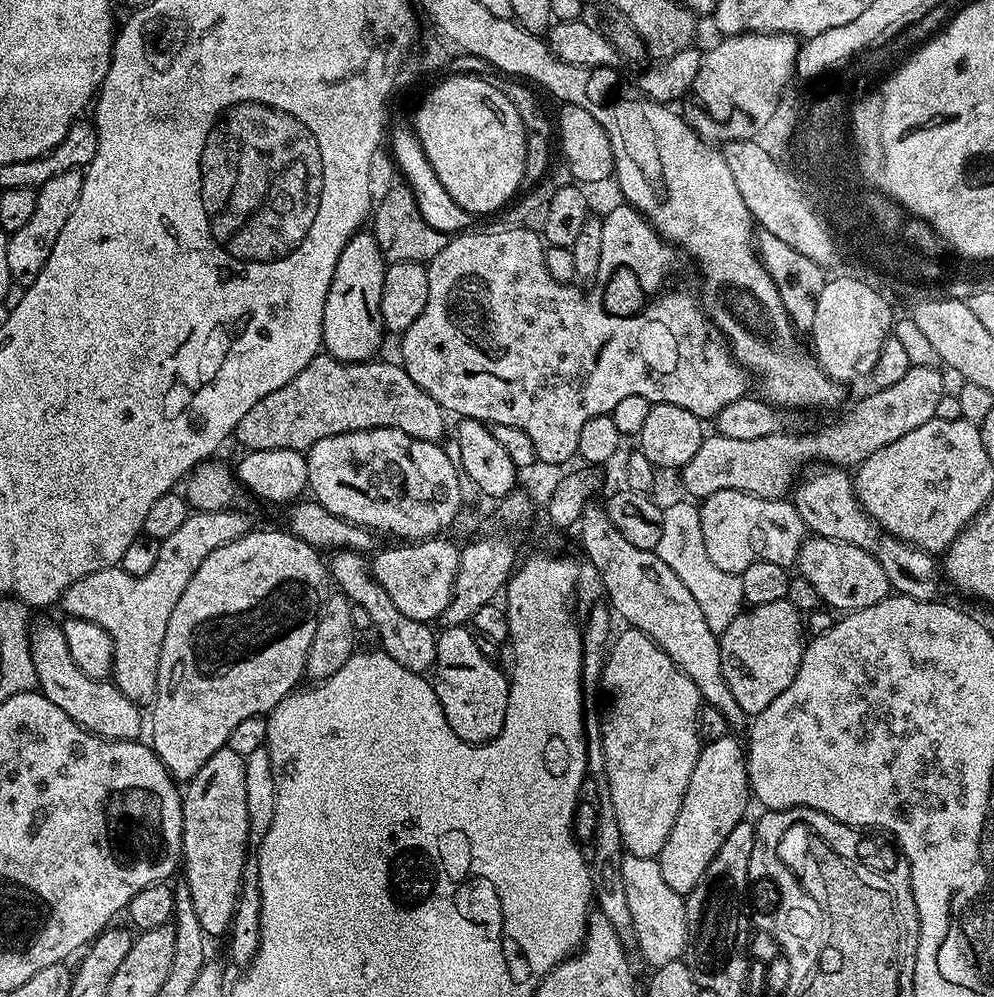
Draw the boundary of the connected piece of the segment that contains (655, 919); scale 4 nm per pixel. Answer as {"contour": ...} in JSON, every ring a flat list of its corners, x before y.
{"contour":[[625,855,622,883,626,886,626,906,630,906,634,941,640,947,645,962,658,969,666,966,666,962,681,959,688,950,686,900,667,884,666,878,662,878,659,859]]}

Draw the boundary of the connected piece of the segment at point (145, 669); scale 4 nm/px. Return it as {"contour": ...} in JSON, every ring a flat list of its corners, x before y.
{"contour":[[237,510,222,512,193,511,170,538,160,541,158,562,150,574,135,576,119,566,86,574,74,586,65,590,62,605,69,617,77,616,94,622,108,631,112,640,111,679,135,704,151,705,156,699,158,686,158,658,162,654,162,638,166,638,166,625,170,614,182,598,182,590,194,578,194,570,206,562,206,554,214,554,218,546,238,539,250,531,250,524]]}

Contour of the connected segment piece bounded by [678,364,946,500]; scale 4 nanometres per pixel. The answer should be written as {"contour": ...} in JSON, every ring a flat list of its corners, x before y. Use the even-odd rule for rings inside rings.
{"contour":[[913,364,900,381,894,382,894,386,872,390,842,420,818,432,791,436,788,430,781,430,766,438,749,439,705,435,698,454,694,454,694,458,679,469,678,476,684,479,685,490,696,496,692,498,718,494,718,490,742,490,758,498,783,500,793,491,798,477,809,466,855,469,863,460,870,458,874,450,882,450,882,446,898,442,898,438,910,434,910,430,926,426,926,422,936,419,938,402,942,402,945,394,944,376,936,366]]}

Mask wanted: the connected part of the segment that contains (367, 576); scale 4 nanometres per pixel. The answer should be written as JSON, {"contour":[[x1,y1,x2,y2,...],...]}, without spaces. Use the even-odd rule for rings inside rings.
{"contour":[[336,550,331,553,327,561,328,571,335,587,343,592,349,600,358,603,364,607,370,614,370,622,376,636,380,639,379,647,398,666,406,666,406,670,427,673,436,662,436,638,437,633,431,632,429,625,422,620,406,618,398,606,390,599,390,594,382,590,382,586,371,574,370,564,367,559,359,552,350,552,347,550]]}

